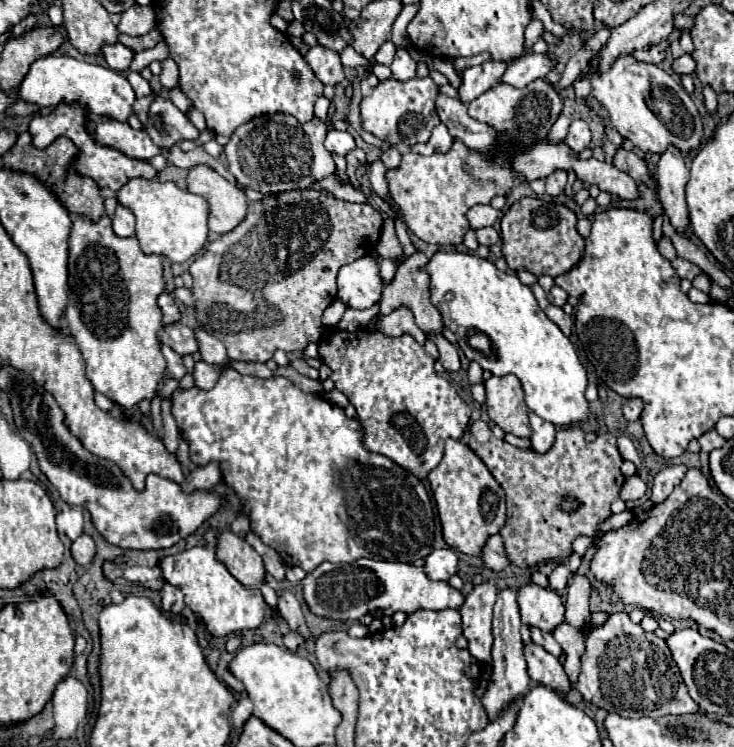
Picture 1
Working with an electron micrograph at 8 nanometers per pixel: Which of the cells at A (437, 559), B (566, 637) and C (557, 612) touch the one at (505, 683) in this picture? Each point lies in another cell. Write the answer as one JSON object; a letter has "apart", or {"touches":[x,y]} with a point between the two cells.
{"A":"apart","B":"apart","C":{"touches":[518,607]}}

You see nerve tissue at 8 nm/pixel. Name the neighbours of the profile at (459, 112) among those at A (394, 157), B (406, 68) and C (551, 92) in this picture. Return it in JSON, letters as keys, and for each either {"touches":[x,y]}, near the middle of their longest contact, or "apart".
{"A":"apart","B":"apart","C":{"touches":[482,122]}}

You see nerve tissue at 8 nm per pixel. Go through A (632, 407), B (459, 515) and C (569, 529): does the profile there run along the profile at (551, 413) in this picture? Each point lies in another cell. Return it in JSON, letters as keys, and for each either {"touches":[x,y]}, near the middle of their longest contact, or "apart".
{"A":"apart","B":"apart","C":{"touches":[567,426]}}

